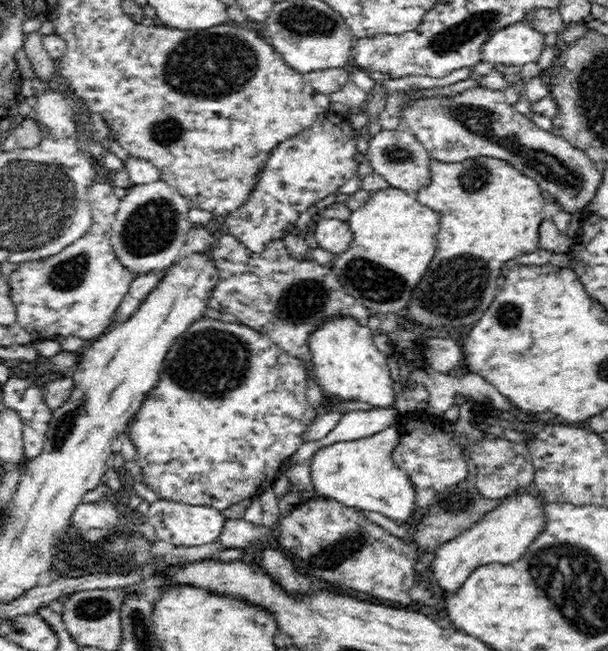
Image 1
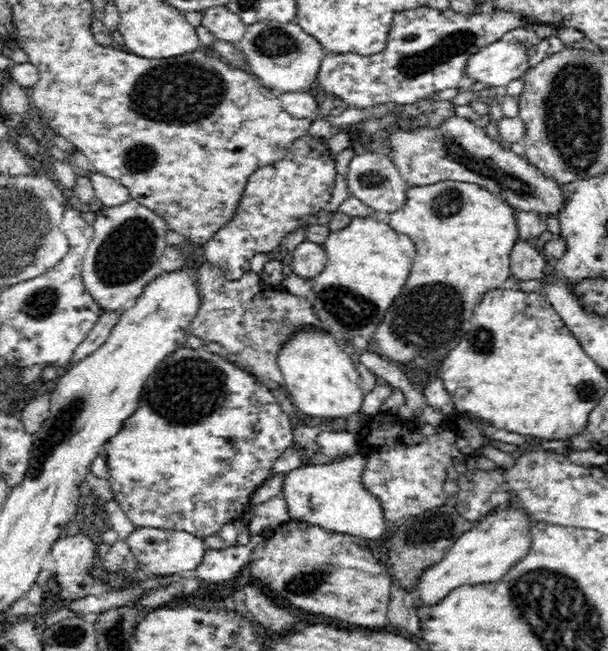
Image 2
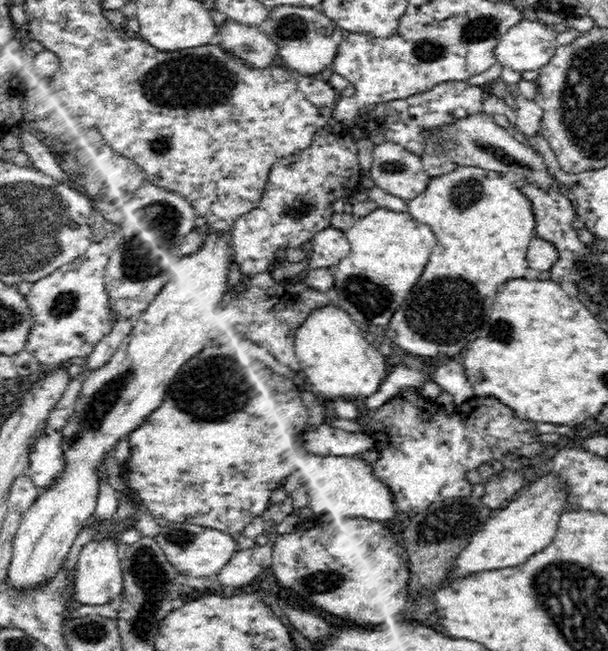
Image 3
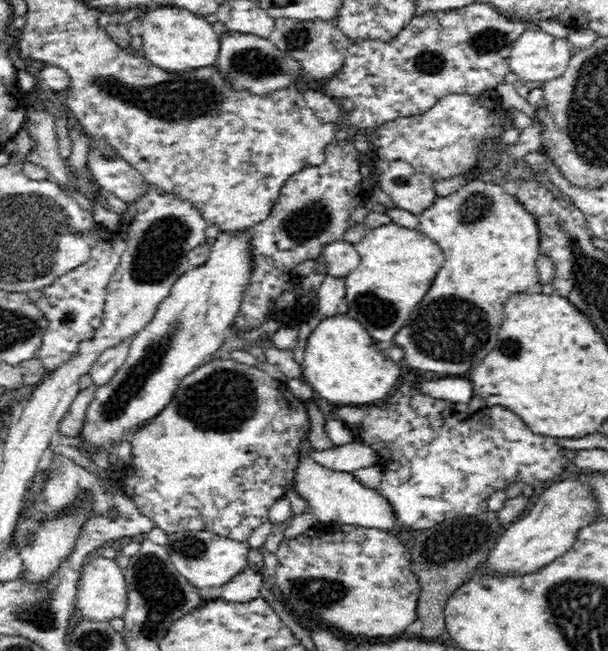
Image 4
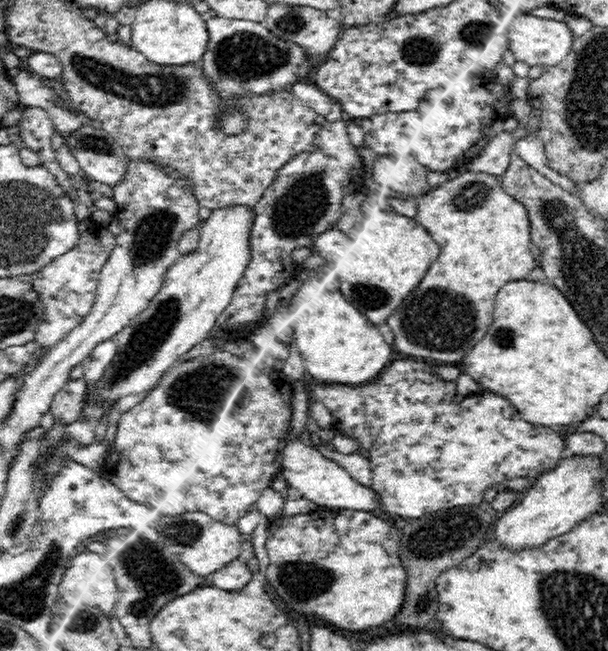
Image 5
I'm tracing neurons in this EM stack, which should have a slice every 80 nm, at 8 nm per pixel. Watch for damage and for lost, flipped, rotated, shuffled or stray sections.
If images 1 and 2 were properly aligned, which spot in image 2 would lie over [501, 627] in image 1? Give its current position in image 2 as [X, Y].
[481, 650]

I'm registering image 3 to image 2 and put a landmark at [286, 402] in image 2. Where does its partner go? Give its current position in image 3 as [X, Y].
[308, 391]

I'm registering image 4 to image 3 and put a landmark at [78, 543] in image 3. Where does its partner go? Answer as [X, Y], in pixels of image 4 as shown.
[86, 553]

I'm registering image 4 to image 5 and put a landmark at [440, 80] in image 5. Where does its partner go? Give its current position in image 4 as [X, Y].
[447, 88]

